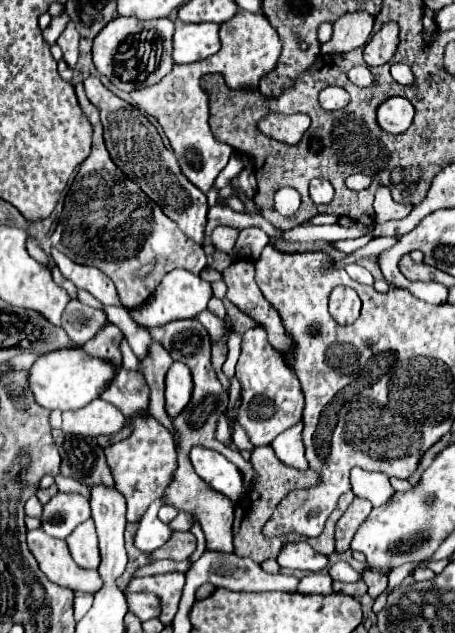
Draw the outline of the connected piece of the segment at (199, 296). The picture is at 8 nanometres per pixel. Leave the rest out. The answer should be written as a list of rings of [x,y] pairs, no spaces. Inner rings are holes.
[[[173,270],[161,280],[157,290],[153,292],[153,296],[145,304],[141,304],[141,306],[137,306],[137,308],[133,308],[129,312],[135,318],[135,322],[139,318],[137,324],[141,324],[143,328],[161,326],[161,324],[167,324],[167,322],[173,322],[173,320],[195,318],[199,312],[203,312],[207,308],[207,302],[209,302],[211,296],[213,294],[211,294],[211,284],[209,282],[201,280],[199,276],[195,276],[195,274],[187,272],[187,270]]]

